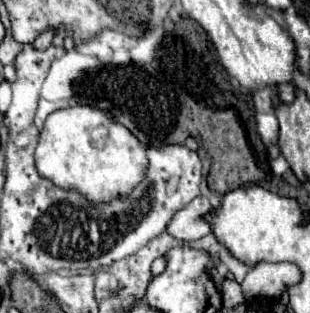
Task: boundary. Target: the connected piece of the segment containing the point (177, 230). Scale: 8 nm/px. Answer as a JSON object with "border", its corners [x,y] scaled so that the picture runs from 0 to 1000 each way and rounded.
{"border":[[[632,629],[619,649],[561,681],[535,738],[581,770],[632,770],[677,744],[677,712],[658,700],[671,674],[690,674],[677,636]]]}

